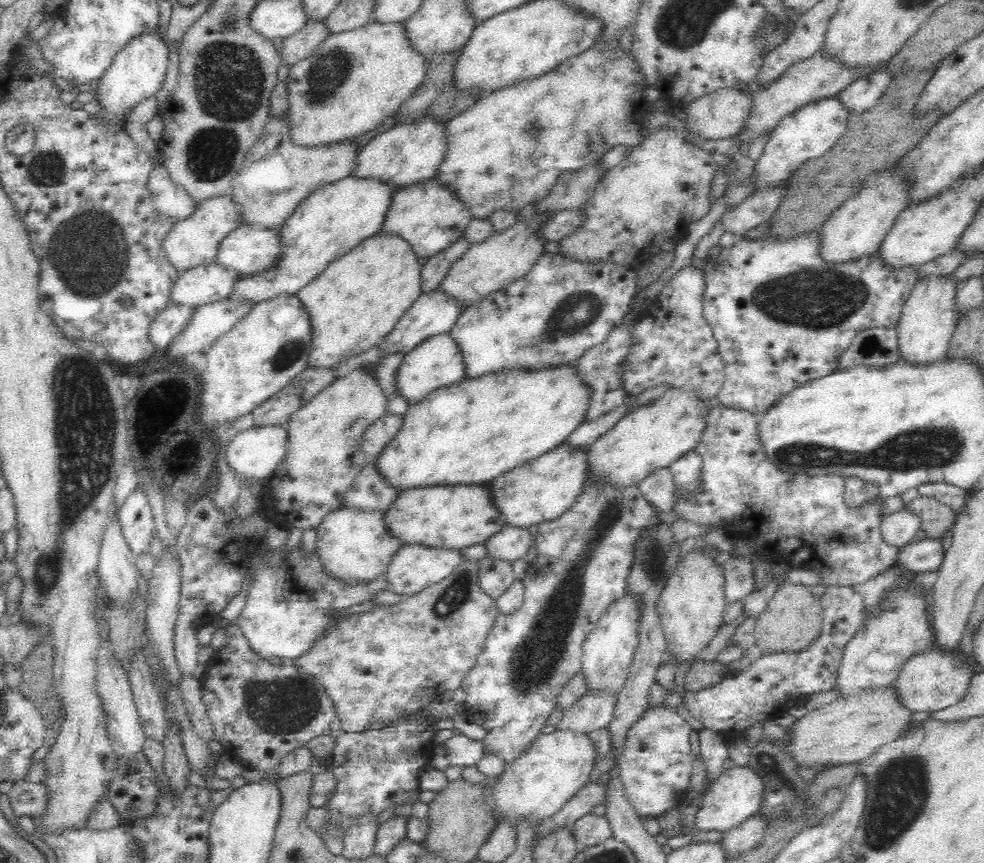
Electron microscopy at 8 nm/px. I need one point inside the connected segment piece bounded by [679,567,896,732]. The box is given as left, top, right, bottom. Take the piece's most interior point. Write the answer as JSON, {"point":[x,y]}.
{"point":[773,684]}

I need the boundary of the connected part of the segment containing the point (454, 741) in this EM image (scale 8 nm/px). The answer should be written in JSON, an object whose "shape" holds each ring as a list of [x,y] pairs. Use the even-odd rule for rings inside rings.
{"shape":[[[456,734],[442,743],[450,765],[474,767],[485,756],[482,742],[472,740],[464,734]]]}

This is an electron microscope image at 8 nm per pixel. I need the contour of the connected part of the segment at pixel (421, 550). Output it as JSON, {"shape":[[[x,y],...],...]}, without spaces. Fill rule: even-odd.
{"shape":[[[406,543],[392,557],[384,575],[387,576],[393,593],[413,595],[427,586],[446,578],[463,559],[459,548],[436,547],[436,545],[425,545]]]}

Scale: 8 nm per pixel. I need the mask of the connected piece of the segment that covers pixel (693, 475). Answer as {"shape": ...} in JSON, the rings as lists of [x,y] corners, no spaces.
{"shape":[[[695,451],[686,452],[676,462],[669,466],[675,484],[675,492],[680,497],[694,497],[703,488],[702,474],[703,460]]]}

